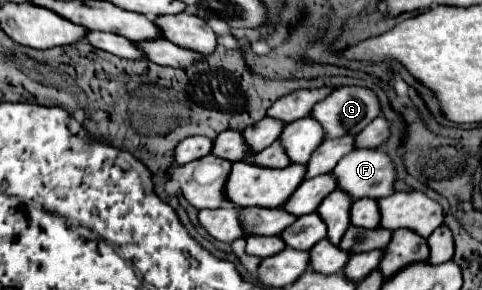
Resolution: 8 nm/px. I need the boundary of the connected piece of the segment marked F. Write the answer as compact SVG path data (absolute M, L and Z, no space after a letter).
M355 149L349 155L345 155L337 167L331 171L333 177L337 179L337 189L345 191L351 201L369 197L369 199L381 199L393 193L393 183L395 183L395 167L387 153L379 149Z

